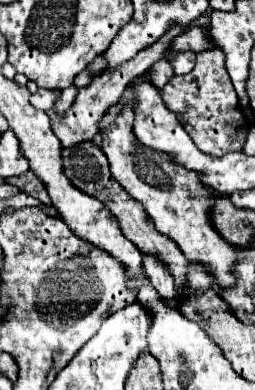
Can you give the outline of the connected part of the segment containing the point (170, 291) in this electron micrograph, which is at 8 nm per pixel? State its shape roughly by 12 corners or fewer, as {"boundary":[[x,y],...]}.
{"boundary":[[143,257],[143,267],[157,293],[175,295],[173,277],[155,257]]}

